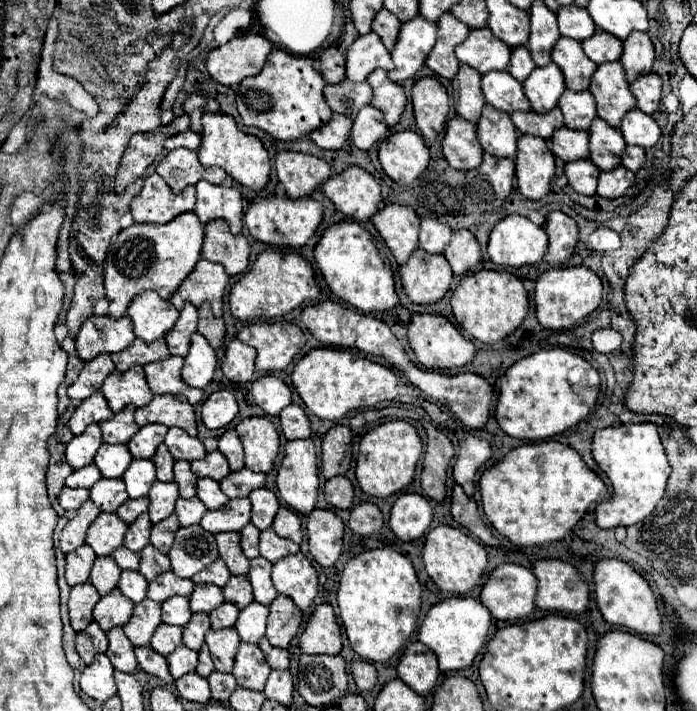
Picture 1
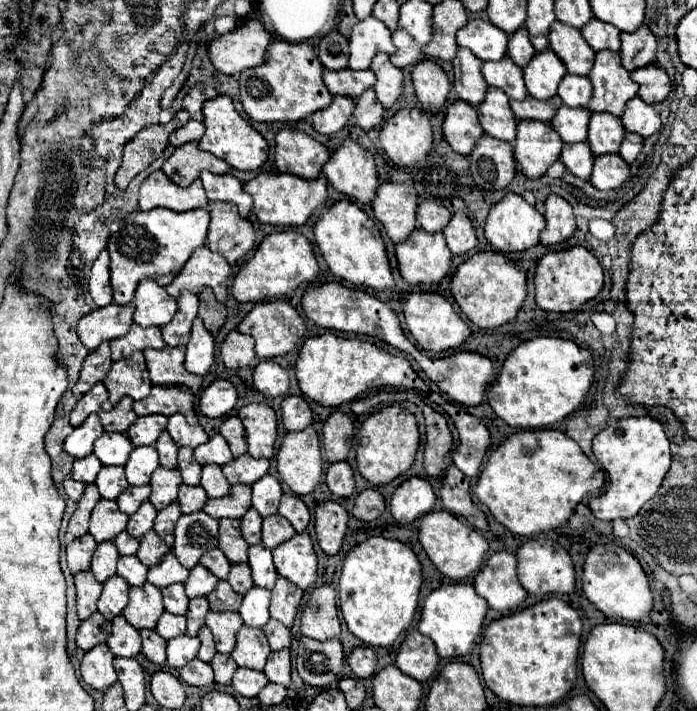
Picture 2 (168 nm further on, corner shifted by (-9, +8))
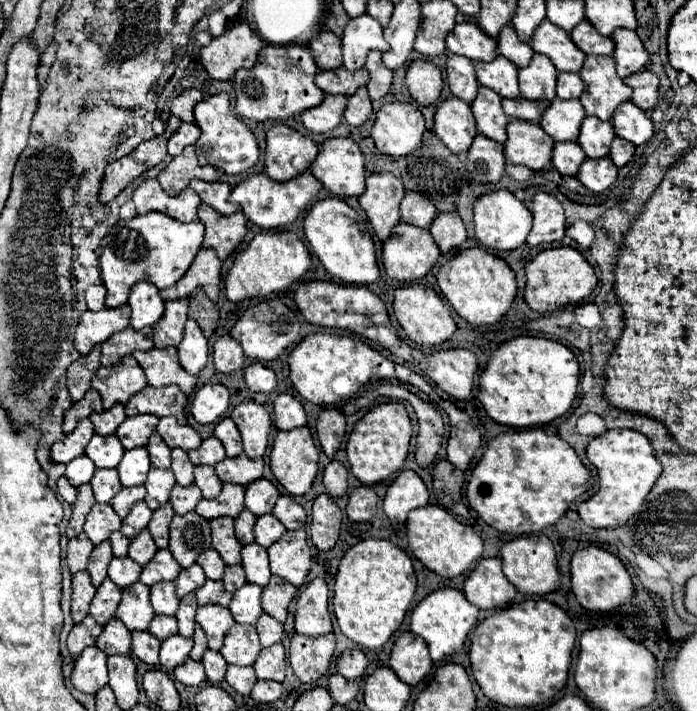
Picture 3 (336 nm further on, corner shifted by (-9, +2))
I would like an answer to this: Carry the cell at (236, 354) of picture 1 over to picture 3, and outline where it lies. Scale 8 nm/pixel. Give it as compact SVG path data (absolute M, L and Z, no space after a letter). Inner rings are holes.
M222 335L214 343L214 367L220 373L234 373L246 365L242 347L230 335Z

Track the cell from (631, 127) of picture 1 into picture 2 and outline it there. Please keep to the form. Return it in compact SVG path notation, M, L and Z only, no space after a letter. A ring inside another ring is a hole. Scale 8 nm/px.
M634 97L632 101L626 103L622 123L626 131L638 133L642 137L650 137L662 129L660 115L654 111L654 107L646 105L640 97Z

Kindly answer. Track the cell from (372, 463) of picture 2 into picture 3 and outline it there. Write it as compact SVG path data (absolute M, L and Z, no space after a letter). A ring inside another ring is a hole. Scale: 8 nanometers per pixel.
M382 403L370 409L352 429L346 453L350 461L350 469L356 479L364 485L372 485L378 481L386 481L390 475L396 475L408 455L412 437L412 423L402 403Z

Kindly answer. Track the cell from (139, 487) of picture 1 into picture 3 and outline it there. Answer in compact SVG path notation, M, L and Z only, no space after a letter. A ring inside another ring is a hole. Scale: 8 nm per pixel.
M144 447L126 451L120 465L116 467L116 471L120 475L120 483L124 487L142 485L146 481L148 469L150 469L150 459L148 459L148 451Z

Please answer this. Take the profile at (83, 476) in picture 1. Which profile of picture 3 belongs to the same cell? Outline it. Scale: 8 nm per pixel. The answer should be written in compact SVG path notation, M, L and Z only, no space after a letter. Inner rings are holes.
M80 455L80 457L72 459L72 463L66 465L66 479L70 481L70 485L80 487L92 479L94 469L96 469L94 463L86 455Z

